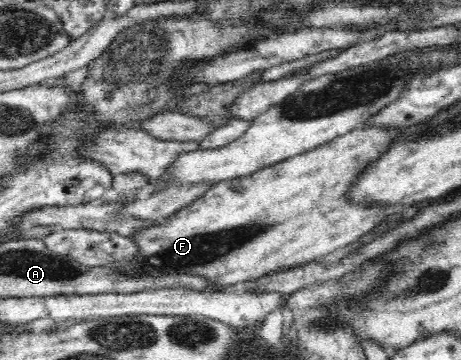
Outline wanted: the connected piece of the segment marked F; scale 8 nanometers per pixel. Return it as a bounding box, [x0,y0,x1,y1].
[111,128,403,288]

